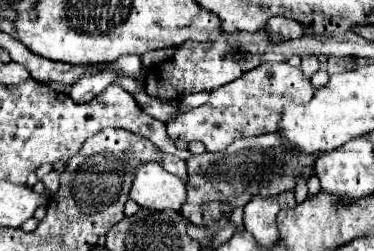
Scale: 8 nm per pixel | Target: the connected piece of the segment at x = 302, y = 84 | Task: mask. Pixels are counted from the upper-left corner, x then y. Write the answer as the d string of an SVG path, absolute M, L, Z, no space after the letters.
M287 61L263 63L225 87L215 89L205 105L177 115L175 121L167 123L167 133L173 141L201 141L207 151L225 151L225 147L229 147L239 137L273 133L279 125L279 111L283 109L283 103L287 103L287 99L293 99L295 103L307 103L313 91L315 89L303 75L301 67L293 67Z

